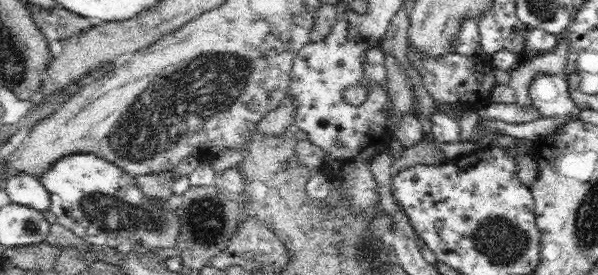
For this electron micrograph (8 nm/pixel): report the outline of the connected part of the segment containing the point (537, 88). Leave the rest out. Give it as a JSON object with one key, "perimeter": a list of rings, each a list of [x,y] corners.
{"perimeter":[[[537,74],[529,84],[529,97],[543,118],[564,116],[577,120],[579,106],[569,97],[568,82],[563,74]]]}

